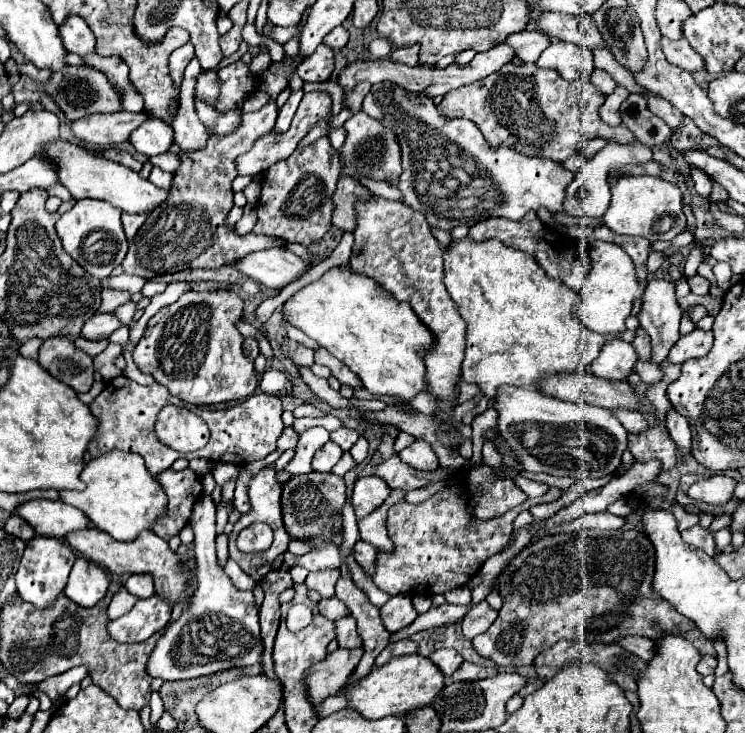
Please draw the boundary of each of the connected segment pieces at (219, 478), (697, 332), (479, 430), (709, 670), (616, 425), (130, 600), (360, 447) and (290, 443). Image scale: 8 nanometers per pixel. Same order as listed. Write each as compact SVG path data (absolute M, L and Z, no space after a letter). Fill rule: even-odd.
M218 464L212 470L212 476L214 476L214 480L216 480L218 486L222 486L228 480L236 480L238 474L240 474L240 466L230 466L230 464Z
M694 328L690 334L680 336L676 346L670 350L668 358L670 358L670 362L678 364L678 362L686 362L688 358L706 356L710 352L710 348L712 348L712 342L714 342L714 334L712 332Z
M488 408L484 414L474 418L472 428L474 428L474 440L472 440L474 442L474 458L472 458L472 462L480 464L482 462L482 444L484 444L482 436L486 430L496 428L496 412L492 408Z
M702 656L702 660L698 662L698 674L700 676L714 674L714 668L716 668L716 658L714 656Z
M502 386L498 398L490 402L498 412L498 432L520 456L524 470L546 472L552 476L602 478L620 466L622 452L628 444L628 432L618 418L598 406L564 402L538 392L536 388Z
M120 586L120 590L114 592L114 596L112 596L112 600L110 600L110 606L108 606L108 618L114 620L114 618L120 618L122 614L130 612L132 606L136 604L136 600L138 600L138 598L132 596L132 594L126 590L126 586Z
M361 436L360 440L358 440L351 448L350 453L352 454L354 460L356 460L356 464L364 462L364 460L366 460L366 456L368 456L367 439L364 436Z
M284 430L280 440L278 440L278 450L288 450L288 448L295 448L296 442L298 442L298 434L296 430Z

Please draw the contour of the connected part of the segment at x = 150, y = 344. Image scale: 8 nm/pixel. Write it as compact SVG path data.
M184 292L174 304L160 308L148 320L148 328L140 338L138 346L134 348L134 362L144 374L154 376L156 382L166 386L172 396L194 406L208 406L248 398L258 388L258 376L254 370L254 362L242 354L244 338L236 328L236 320L242 320L242 298L236 292Z

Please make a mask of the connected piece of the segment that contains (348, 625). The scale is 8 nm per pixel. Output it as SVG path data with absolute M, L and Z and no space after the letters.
M352 616L340 618L340 620L336 622L336 634L338 634L336 640L338 640L340 648L352 650L352 648L360 648L360 646L362 646L362 638L360 638L358 632L356 632L356 622L354 622Z

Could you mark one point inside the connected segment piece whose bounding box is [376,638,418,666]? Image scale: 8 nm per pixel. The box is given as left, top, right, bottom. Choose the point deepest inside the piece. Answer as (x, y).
(404, 647)

